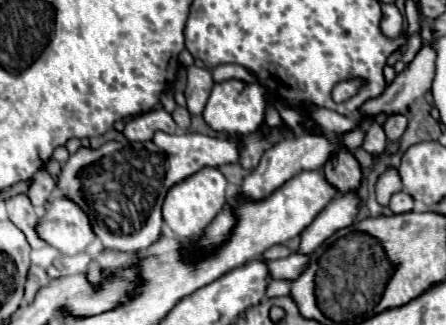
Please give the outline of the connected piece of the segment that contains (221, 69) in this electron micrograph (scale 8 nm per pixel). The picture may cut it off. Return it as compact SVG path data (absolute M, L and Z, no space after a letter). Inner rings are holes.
M219 65L219 67L213 69L213 79L217 83L227 81L231 77L245 77L245 83L253 83L255 81L255 75L251 71L247 71L245 67L241 67L241 65Z

